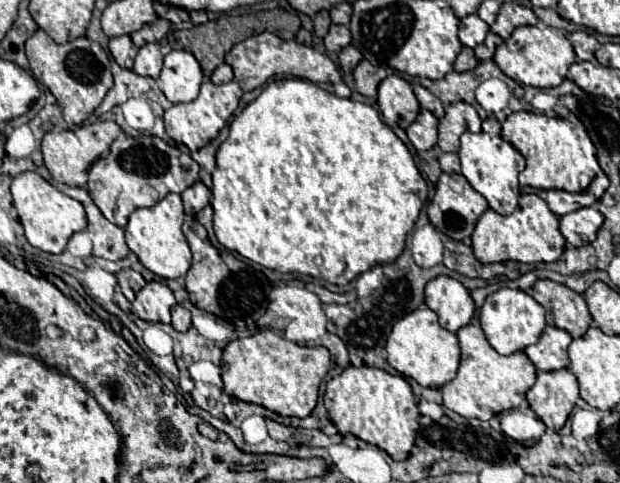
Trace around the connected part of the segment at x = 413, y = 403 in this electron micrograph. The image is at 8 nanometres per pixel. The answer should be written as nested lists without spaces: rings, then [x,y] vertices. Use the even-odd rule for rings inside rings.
[[[349,366],[327,382],[325,408],[339,434],[353,434],[367,444],[379,446],[393,460],[405,460],[409,456],[419,428],[419,408],[411,386],[403,376],[393,376],[369,366]]]

